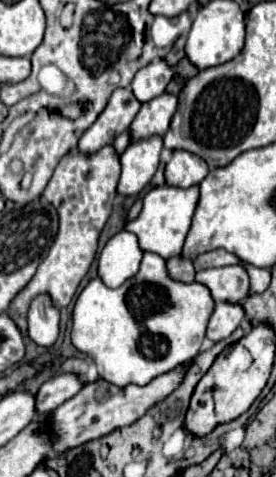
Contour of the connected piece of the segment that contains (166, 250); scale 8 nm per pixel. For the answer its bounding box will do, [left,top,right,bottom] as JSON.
[124,185,200,259]

